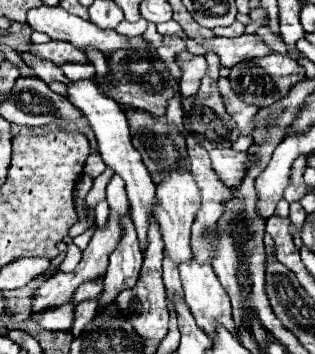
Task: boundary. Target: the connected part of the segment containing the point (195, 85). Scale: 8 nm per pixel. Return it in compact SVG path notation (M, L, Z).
M183 53L177 59L177 63L183 69L183 77L179 81L181 93L183 93L183 97L191 97L193 93L197 93L201 79L207 73L207 61L205 61L205 57L195 57L191 53Z

